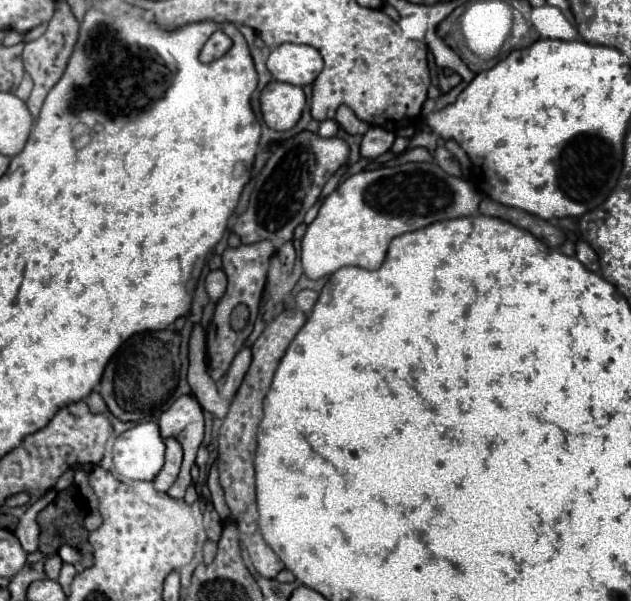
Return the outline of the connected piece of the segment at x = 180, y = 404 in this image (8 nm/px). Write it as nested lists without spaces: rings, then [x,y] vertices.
[[[182,395],[178,401],[172,403],[168,411],[164,411],[158,419],[160,435],[174,437],[184,449],[184,463],[176,483],[168,489],[172,499],[182,499],[188,485],[190,485],[190,467],[194,465],[196,451],[204,437],[204,415],[202,407],[192,395]]]

